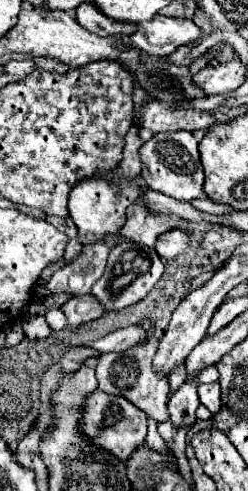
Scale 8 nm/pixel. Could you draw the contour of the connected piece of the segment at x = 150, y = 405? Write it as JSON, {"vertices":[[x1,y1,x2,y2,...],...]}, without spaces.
{"vertices":[[143,321,139,325,149,331,151,339,147,343,131,347,123,353,103,353,99,357,99,363,97,363,97,369,95,369,97,371,97,381,99,381,101,391,105,391,109,395,125,397,135,407,139,407,143,413,147,413,149,417,153,417,155,421,161,423,161,421,169,419,169,411,167,411,167,393,169,393,169,389,167,389,167,377,161,377,151,367,153,355,155,355,157,345,159,345,159,339,153,335,151,323]]}

